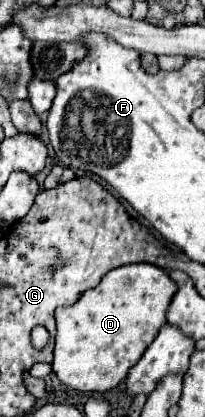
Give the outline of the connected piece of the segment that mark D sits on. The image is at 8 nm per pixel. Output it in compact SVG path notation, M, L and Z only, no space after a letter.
M127 264L107 272L103 280L95 288L87 290L73 306L55 310L57 338L55 338L55 350L53 350L55 358L51 364L55 376L65 386L81 392L107 392L119 386L119 382L125 380L129 368L139 362L149 342L153 342L163 322L167 322L165 314L175 290L177 290L177 284L167 276L165 270L157 266Z

